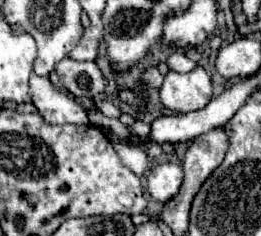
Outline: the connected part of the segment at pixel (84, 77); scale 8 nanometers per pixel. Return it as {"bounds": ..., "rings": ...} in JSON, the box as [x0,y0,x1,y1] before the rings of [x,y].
{"bounds":[57,57,105,99],"rings":[[[65,57],[57,65],[57,75],[61,83],[77,97],[95,99],[105,89],[105,79],[95,63],[81,63]]]}

